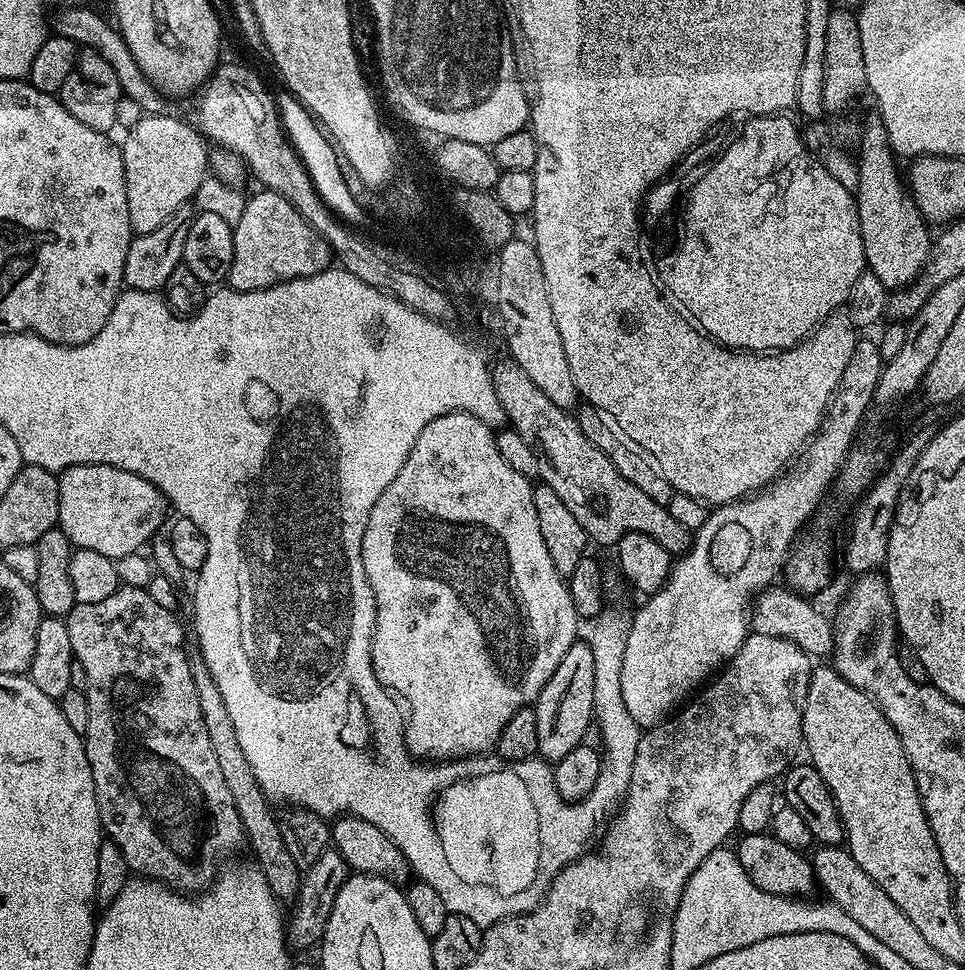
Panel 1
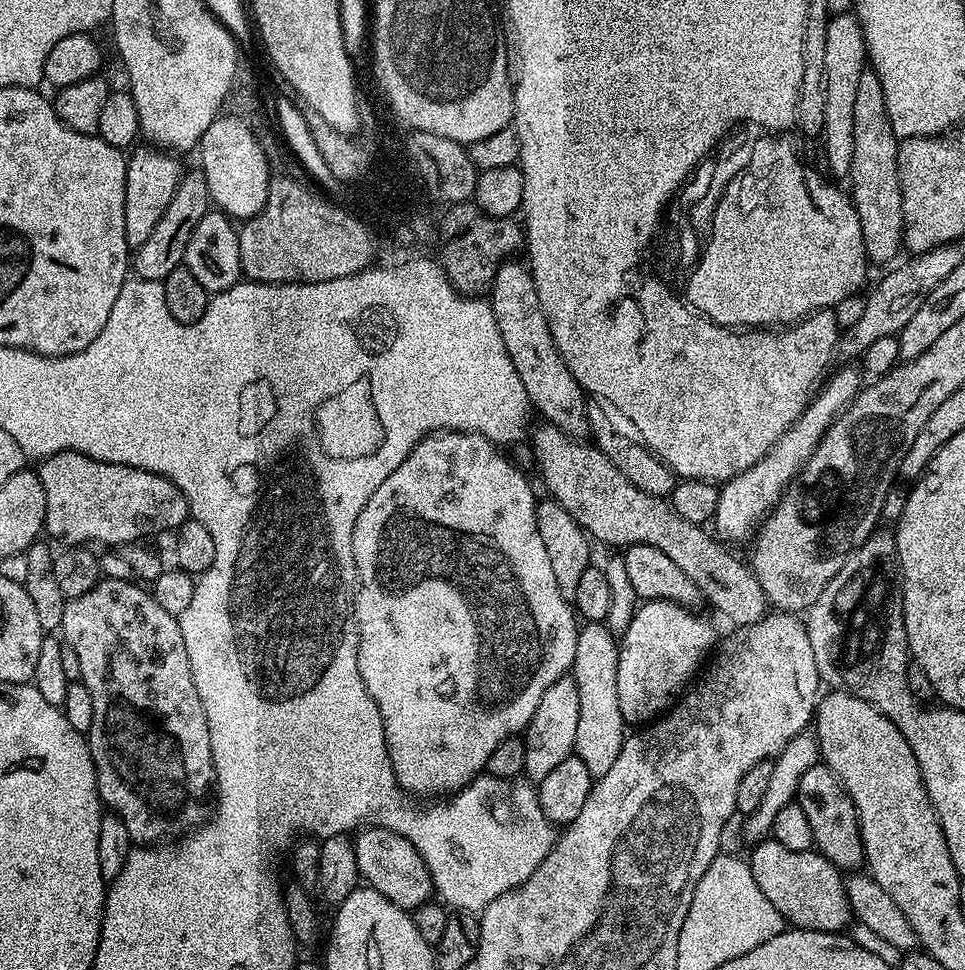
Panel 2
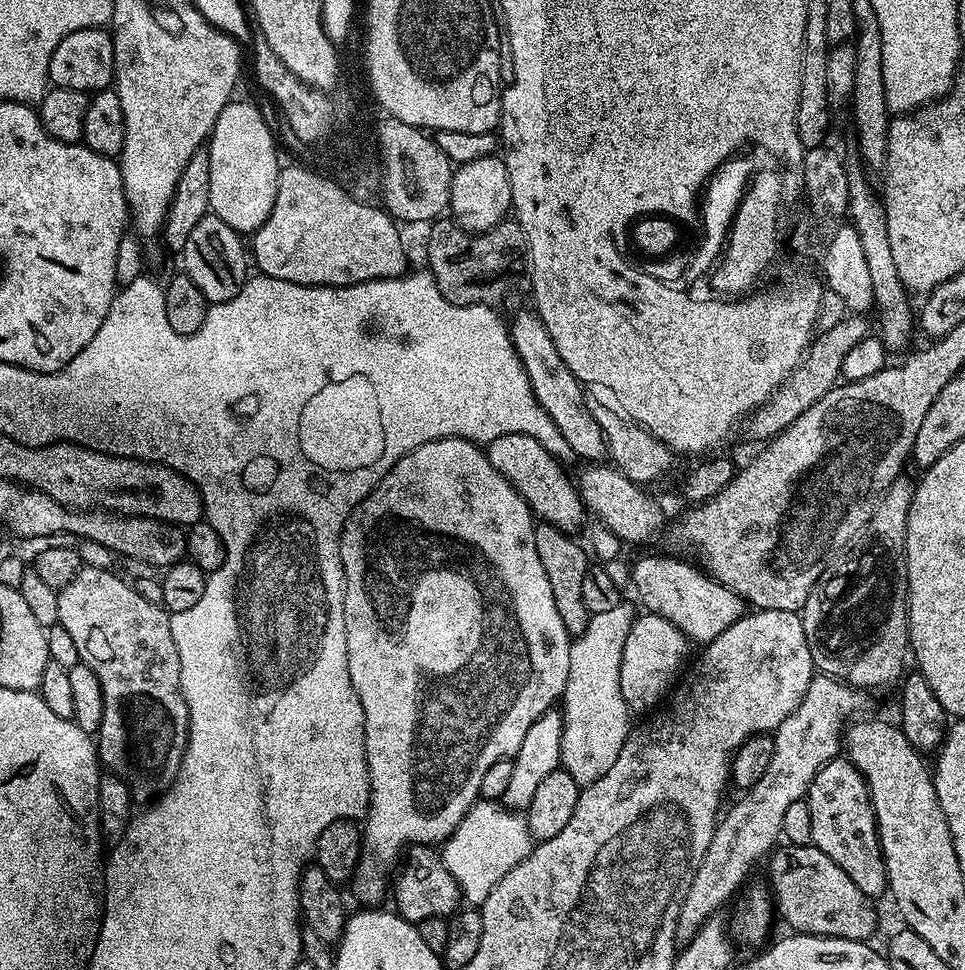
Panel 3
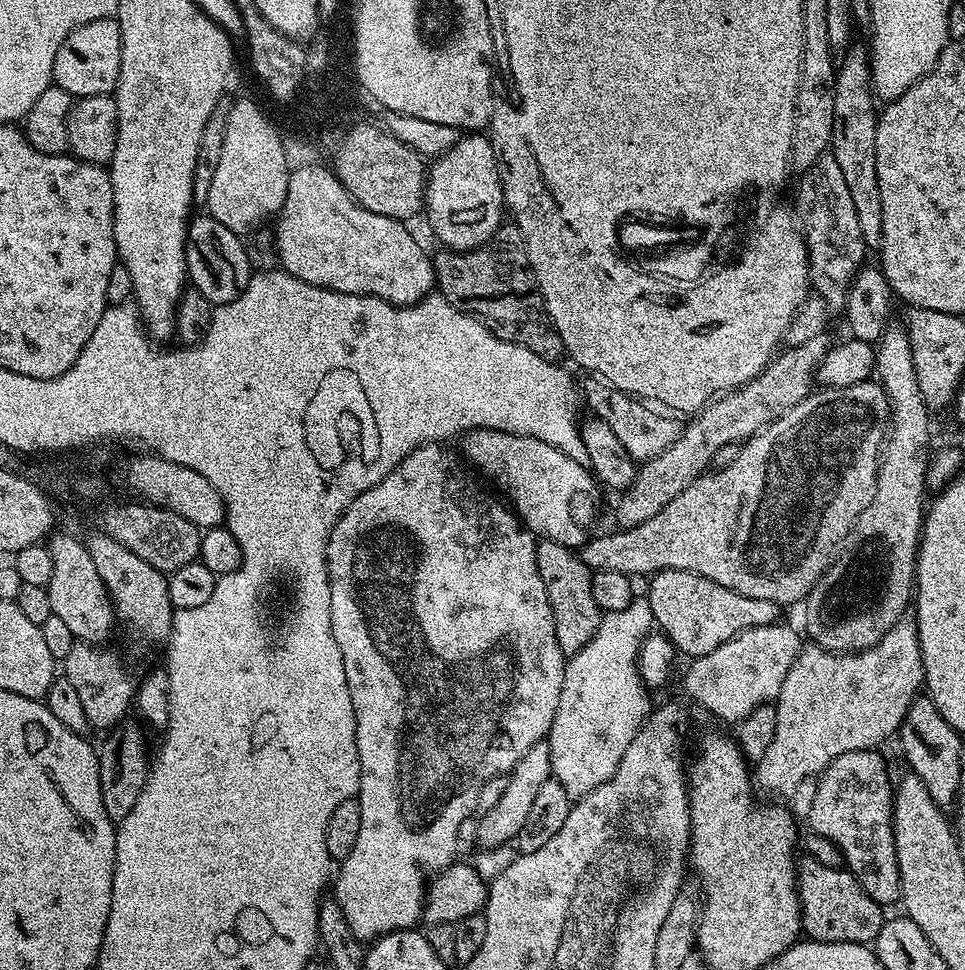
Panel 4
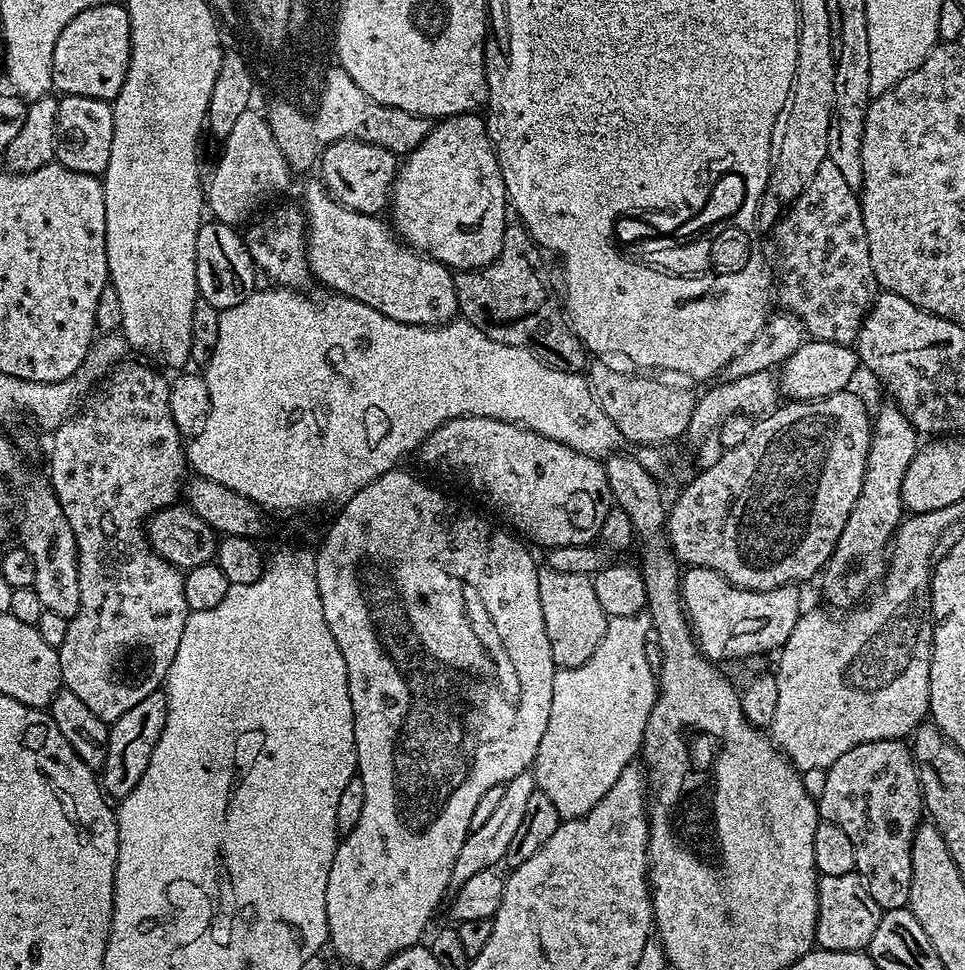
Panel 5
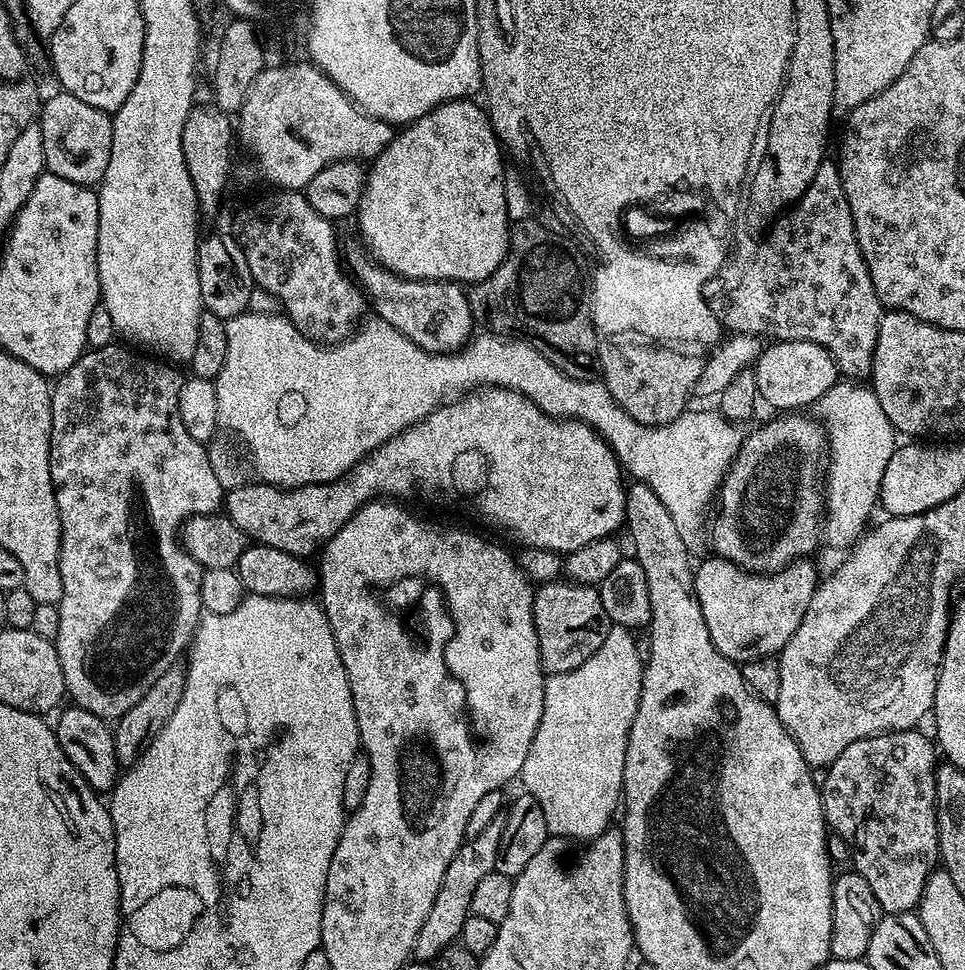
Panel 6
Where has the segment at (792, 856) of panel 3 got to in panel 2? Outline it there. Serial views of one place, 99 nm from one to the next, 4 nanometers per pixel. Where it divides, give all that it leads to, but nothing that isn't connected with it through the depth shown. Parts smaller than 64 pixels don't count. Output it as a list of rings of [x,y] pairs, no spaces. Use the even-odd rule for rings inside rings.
[[[765,838],[751,847],[752,856],[747,857],[747,862],[754,874],[754,882],[758,882],[758,890],[770,898],[774,910],[778,910],[792,928],[843,933],[853,923],[845,877],[825,856],[815,850],[788,850],[773,838]]]

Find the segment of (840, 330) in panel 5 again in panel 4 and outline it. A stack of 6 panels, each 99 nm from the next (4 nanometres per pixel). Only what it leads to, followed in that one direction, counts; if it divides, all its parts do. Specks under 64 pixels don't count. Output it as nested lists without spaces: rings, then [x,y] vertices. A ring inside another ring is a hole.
[[[831,154],[819,156],[809,168],[803,169],[796,188],[796,212],[804,227],[808,254],[808,279],[815,295],[826,302],[830,310],[843,309],[848,302],[852,279],[865,263],[866,249],[862,229],[858,227],[858,213],[846,187],[846,177]]]

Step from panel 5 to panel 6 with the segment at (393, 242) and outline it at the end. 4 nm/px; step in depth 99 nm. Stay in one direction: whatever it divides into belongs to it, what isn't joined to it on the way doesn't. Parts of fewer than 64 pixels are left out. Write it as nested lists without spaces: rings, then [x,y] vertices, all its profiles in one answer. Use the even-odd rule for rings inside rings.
[[[357,246],[357,248],[347,249],[346,252],[346,268],[349,273],[354,277],[357,284],[360,285],[360,291],[364,293],[367,303],[370,305],[377,317],[386,322],[390,322],[390,326],[394,326],[394,330],[401,332],[406,338],[410,338],[410,342],[414,342],[418,346],[422,346],[422,350],[427,352],[455,352],[464,347],[474,335],[474,321],[472,318],[472,311],[470,310],[470,302],[468,301],[467,291],[459,283],[451,280],[406,280],[403,276],[395,276],[390,270],[386,270],[380,264],[376,263],[372,259],[371,255],[363,247]]]

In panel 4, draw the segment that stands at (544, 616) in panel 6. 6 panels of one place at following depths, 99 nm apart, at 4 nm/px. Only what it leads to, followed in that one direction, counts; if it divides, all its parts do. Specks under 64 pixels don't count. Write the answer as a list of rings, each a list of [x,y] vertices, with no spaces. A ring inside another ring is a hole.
[[[540,540],[536,546],[538,574],[542,574],[542,586],[546,586],[546,598],[550,598],[550,610],[554,614],[554,634],[565,657],[572,656],[594,634],[600,625],[602,615],[598,602],[594,602],[592,569],[582,562],[580,556],[565,544]]]

